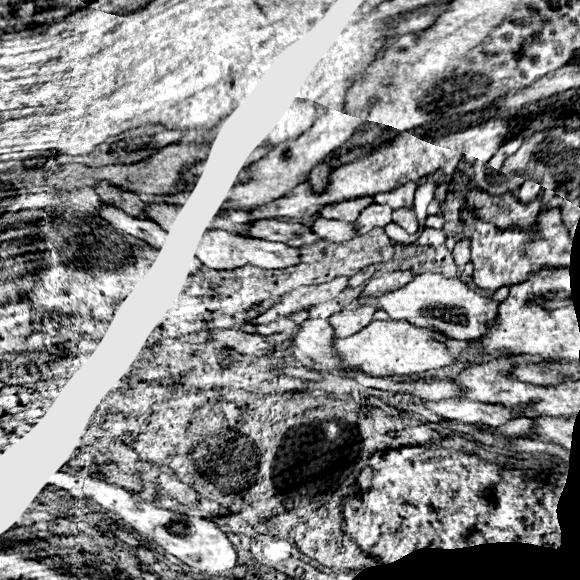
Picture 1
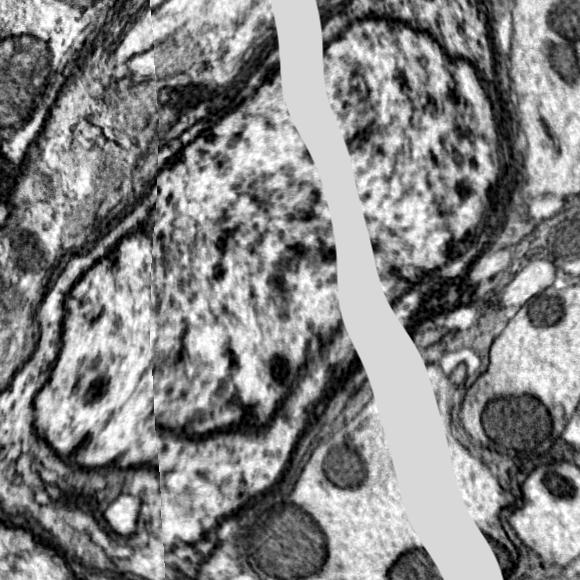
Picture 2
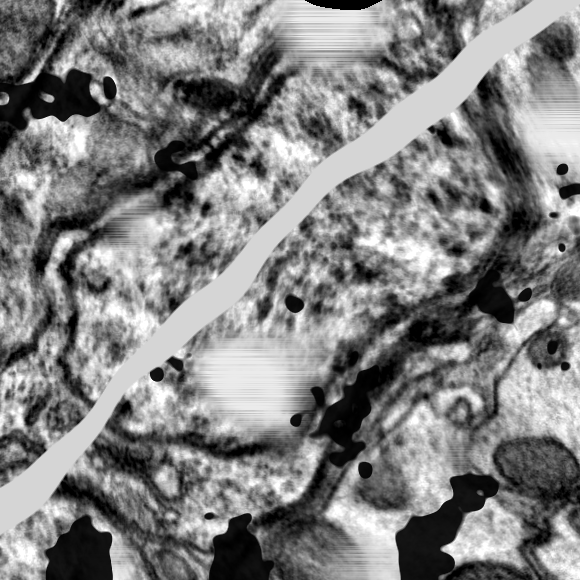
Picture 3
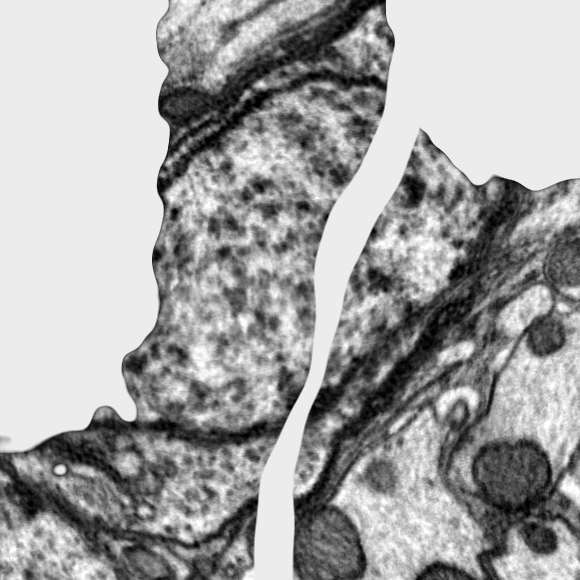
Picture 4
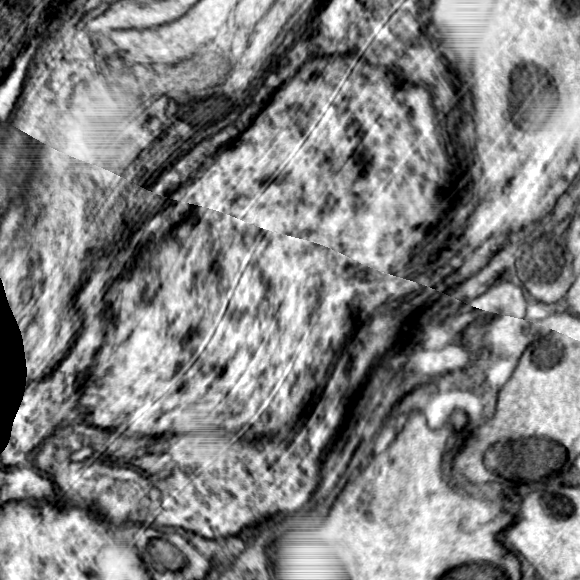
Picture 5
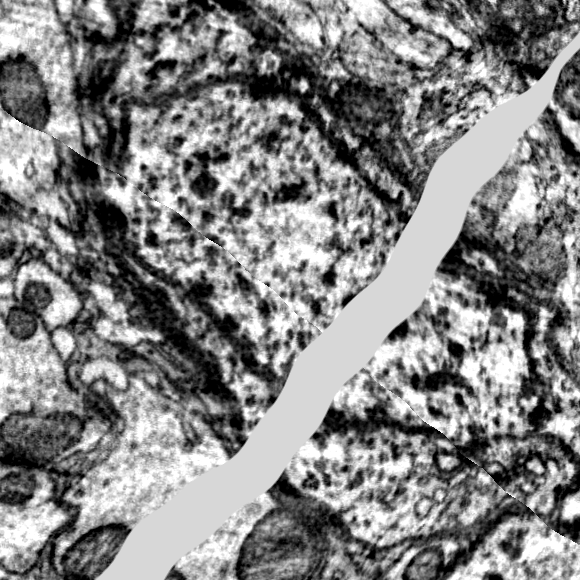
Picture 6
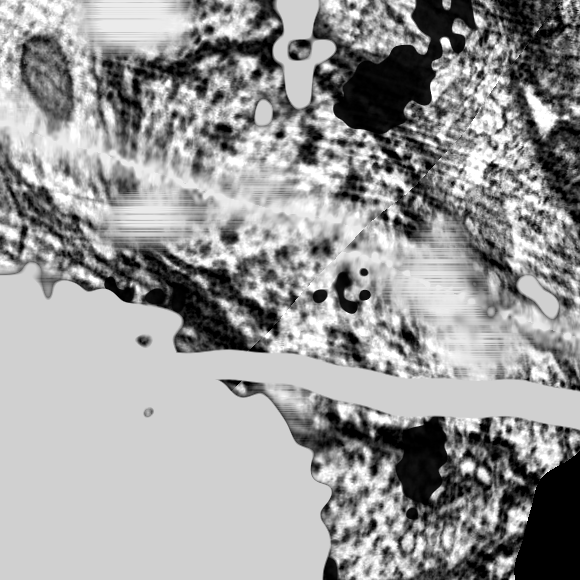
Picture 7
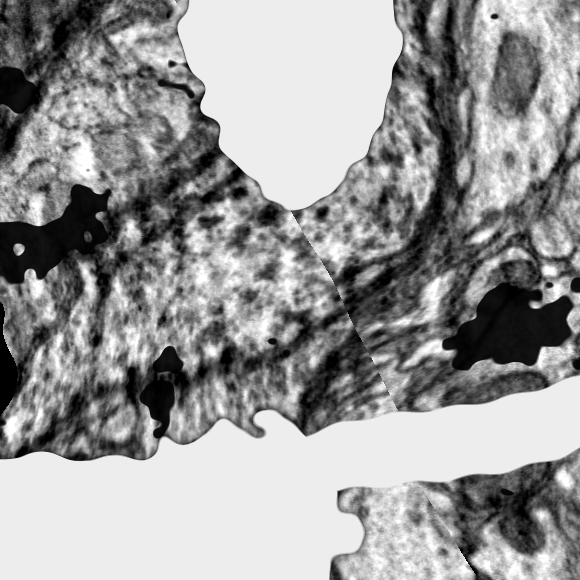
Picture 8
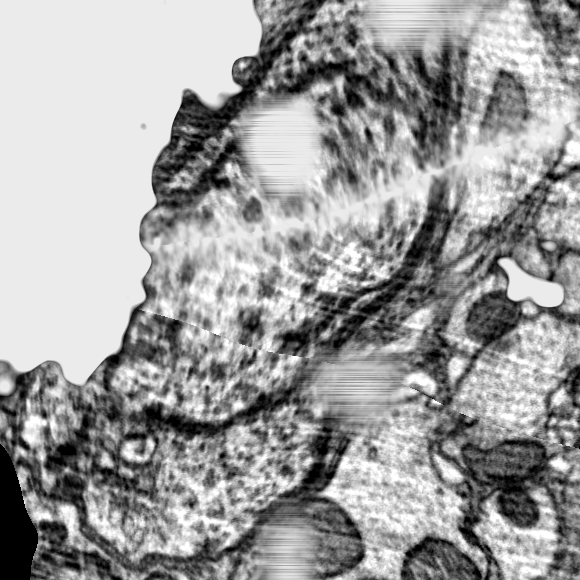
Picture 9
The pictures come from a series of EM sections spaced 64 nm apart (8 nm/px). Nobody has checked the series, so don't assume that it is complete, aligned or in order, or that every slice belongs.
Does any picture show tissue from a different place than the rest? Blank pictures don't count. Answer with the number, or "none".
1

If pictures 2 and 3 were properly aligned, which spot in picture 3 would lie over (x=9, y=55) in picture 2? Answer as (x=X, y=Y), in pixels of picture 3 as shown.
(x=11, y=2)

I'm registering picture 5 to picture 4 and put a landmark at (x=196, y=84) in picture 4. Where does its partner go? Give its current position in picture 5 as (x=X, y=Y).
(x=219, y=92)

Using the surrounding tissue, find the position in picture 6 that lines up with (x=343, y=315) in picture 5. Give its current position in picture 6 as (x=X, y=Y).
(x=213, y=295)

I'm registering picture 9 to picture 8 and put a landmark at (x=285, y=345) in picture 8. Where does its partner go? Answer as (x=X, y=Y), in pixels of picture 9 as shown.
(x=310, y=372)

